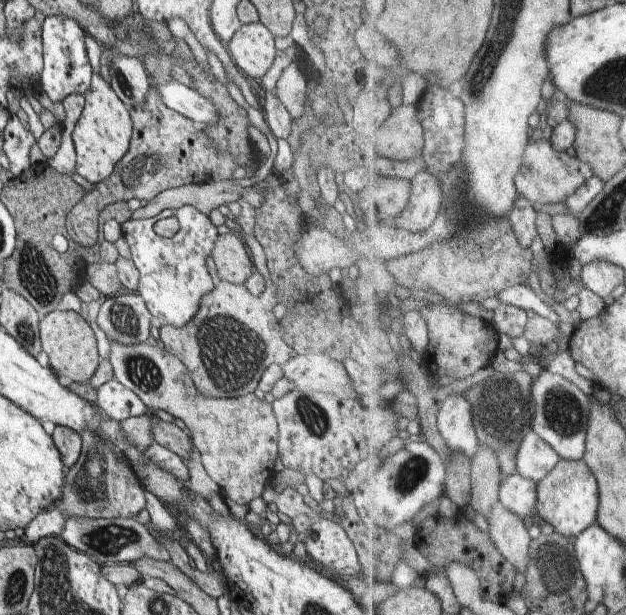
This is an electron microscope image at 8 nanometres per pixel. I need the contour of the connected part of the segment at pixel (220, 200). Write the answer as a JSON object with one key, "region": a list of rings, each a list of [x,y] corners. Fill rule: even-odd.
{"region":[[[224,179],[201,184],[182,185],[182,187],[167,189],[154,199],[147,201],[147,205],[140,207],[132,214],[132,220],[152,219],[157,213],[165,209],[180,209],[192,206],[200,213],[209,215],[212,209],[240,200],[246,189]]]}

